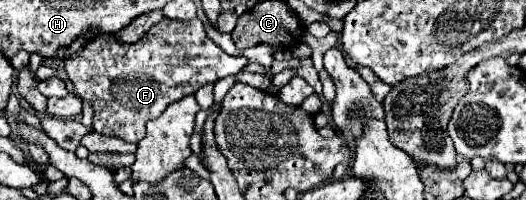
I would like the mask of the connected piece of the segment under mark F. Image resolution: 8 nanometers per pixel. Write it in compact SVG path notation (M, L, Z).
M164 18L162 22L152 26L152 30L140 42L128 46L122 46L116 38L96 38L66 60L66 72L74 84L76 96L86 98L94 108L92 128L100 134L116 136L126 142L140 142L146 134L146 122L158 118L168 108L168 104L194 94L208 82L214 84L220 78L240 74L246 66L248 60L244 56L230 56L220 46L216 46L206 36L204 24L198 18L194 18L192 22L176 22Z

